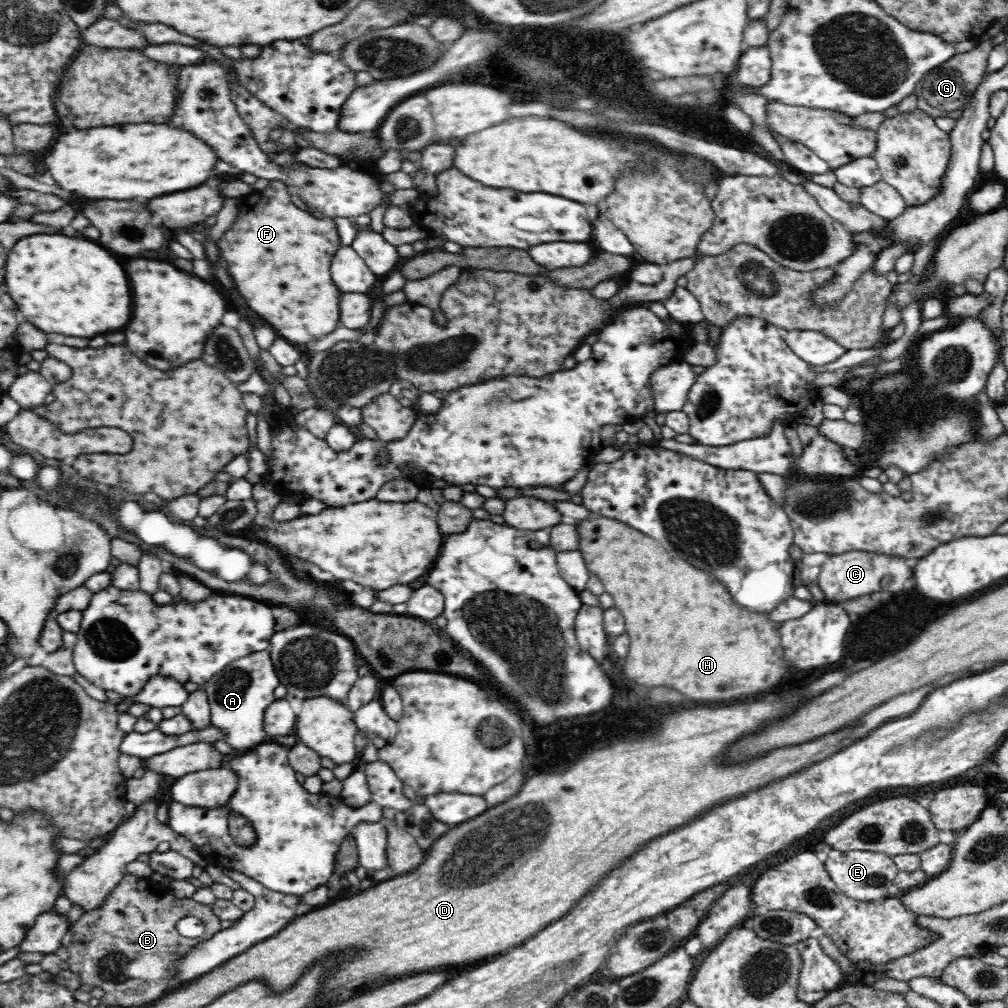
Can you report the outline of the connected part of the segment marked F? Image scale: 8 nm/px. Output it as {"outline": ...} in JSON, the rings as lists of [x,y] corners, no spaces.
{"outline":[[[281,180],[269,181],[267,186],[266,190],[254,192],[252,195],[248,195],[244,199],[240,199],[242,204],[240,205],[238,216],[236,216],[234,222],[229,226],[230,230],[226,230],[226,232],[222,234],[222,238],[218,240],[217,245],[220,250],[220,256],[222,256],[222,260],[224,260],[222,264],[225,266],[229,276],[234,281],[235,288],[240,292],[242,298],[246,300],[248,308],[264,320],[264,322],[268,322],[268,324],[272,326],[272,329],[274,329],[282,339],[286,339],[297,347],[303,348],[307,344],[310,345],[327,334],[334,332],[337,323],[339,322],[341,307],[340,299],[343,293],[334,284],[330,267],[334,253],[344,244],[342,244],[342,241],[340,240],[340,235],[338,234],[334,219],[330,217],[316,218],[315,216],[310,215],[310,213],[296,207],[291,200],[293,190]]]}

